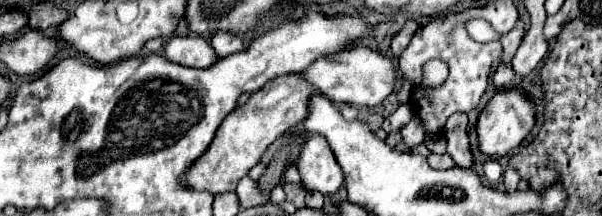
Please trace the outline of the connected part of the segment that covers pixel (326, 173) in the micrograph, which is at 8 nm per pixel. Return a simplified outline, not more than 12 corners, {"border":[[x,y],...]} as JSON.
{"border":[[309,135],[295,167],[307,191],[333,195],[343,171],[321,135]]}

